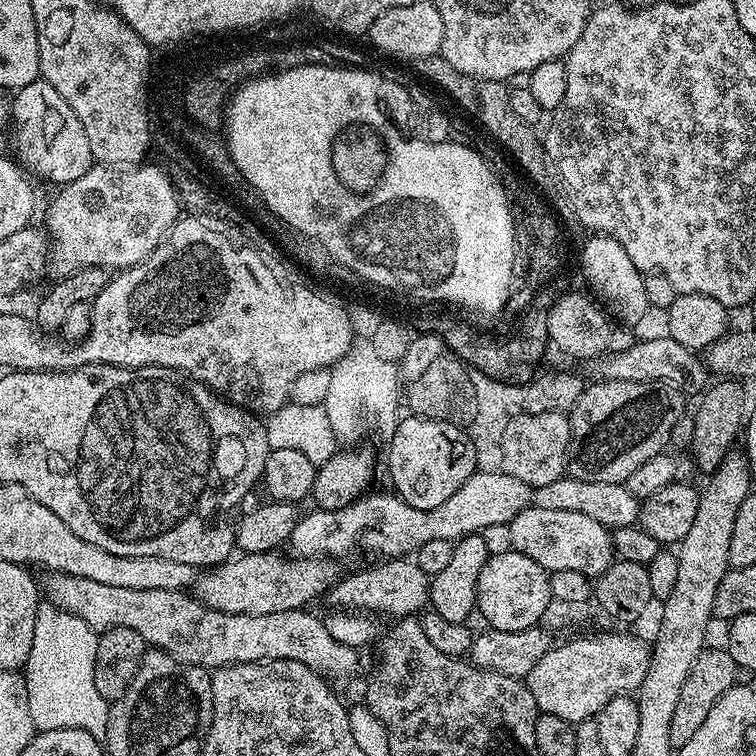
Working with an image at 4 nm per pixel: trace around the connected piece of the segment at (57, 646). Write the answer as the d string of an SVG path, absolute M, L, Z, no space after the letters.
M47 600L41 601L38 612L35 614L34 639L31 642L30 654L22 669L22 675L27 684L27 705L35 731L72 727L86 730L99 740L104 738L110 704L95 689L94 661L97 658L98 640L99 633L86 626L82 618L68 611L62 611Z

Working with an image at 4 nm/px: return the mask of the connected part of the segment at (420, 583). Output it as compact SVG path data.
M384 558L379 562L372 562L369 568L360 568L357 572L345 575L336 581L326 593L326 600L332 603L331 607L336 610L359 610L364 614L377 614L381 612L384 616L391 618L403 618L416 616L423 613L429 607L428 586L430 577L416 564L412 558Z

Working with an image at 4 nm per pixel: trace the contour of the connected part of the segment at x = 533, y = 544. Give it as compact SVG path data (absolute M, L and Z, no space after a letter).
M530 506L519 512L510 524L512 551L534 558L549 574L558 570L579 570L593 578L599 578L614 561L612 533L586 514L574 514L574 510L542 510Z

